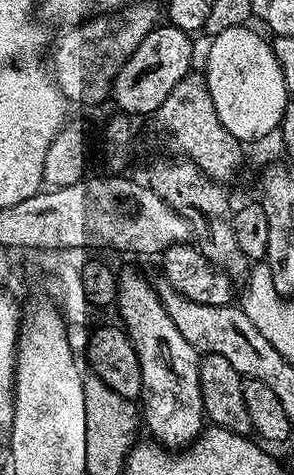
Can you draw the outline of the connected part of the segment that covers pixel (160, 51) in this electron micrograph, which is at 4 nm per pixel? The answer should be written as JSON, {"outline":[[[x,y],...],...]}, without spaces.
{"outline":[[[170,22],[156,26],[143,39],[141,46],[137,46],[137,50],[129,54],[129,62],[121,66],[113,82],[110,99],[115,100],[116,106],[119,107],[116,109],[131,118],[147,116],[150,112],[151,115],[158,113],[161,102],[169,98],[173,86],[177,86],[177,82],[181,82],[181,78],[185,78],[187,73],[192,71],[191,40],[188,33],[177,30]]]}

